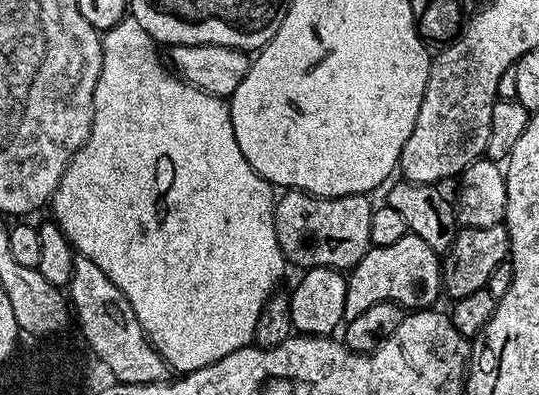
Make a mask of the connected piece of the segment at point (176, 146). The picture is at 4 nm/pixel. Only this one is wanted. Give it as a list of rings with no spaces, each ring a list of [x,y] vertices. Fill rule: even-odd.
[[[133,18],[124,19],[118,23],[115,28],[105,29],[105,31],[101,33],[101,38],[102,69],[100,70],[100,78],[96,82],[96,90],[94,91],[92,130],[84,142],[84,146],[68,162],[68,166],[64,170],[64,178],[60,178],[60,186],[56,186],[54,199],[52,201],[52,209],[54,208],[52,220],[53,223],[57,224],[58,229],[66,235],[66,241],[70,243],[70,247],[74,249],[75,253],[92,258],[92,262],[96,262],[96,266],[100,266],[100,270],[104,270],[104,274],[108,274],[108,278],[112,278],[112,282],[116,282],[116,286],[122,291],[124,298],[128,298],[132,310],[136,310],[136,318],[140,322],[140,326],[145,330],[146,336],[150,339],[150,343],[153,344],[154,348],[162,355],[162,360],[165,364],[173,369],[173,371],[175,368],[175,373],[178,374],[195,372],[204,366],[208,366],[212,362],[220,362],[220,358],[224,358],[236,350],[247,347],[247,345],[253,341],[256,322],[260,318],[260,314],[264,310],[268,298],[273,296],[276,289],[281,285],[278,283],[281,282],[282,275],[285,274],[286,268],[288,269],[288,261],[285,254],[280,250],[280,242],[276,238],[276,226],[274,225],[276,192],[265,178],[260,174],[256,174],[256,170],[252,170],[248,158],[244,158],[244,154],[240,154],[240,142],[236,142],[236,134],[232,130],[229,103],[221,96],[213,96],[204,90],[200,90],[196,86],[192,86],[188,81],[180,79],[177,74],[171,71],[164,63],[163,57],[162,60],[158,57],[158,51],[160,51],[159,45],[148,34],[148,30],[144,30],[144,26],[140,26],[140,22],[136,22]]]

